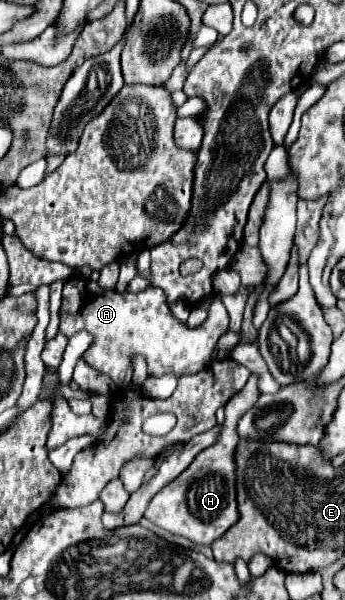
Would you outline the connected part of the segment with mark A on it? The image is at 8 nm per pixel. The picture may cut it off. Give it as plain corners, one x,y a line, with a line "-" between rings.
73,275
65,279
63,303
61,303
59,331
65,337
73,337
79,331
87,331
93,337
91,349
83,353
87,363
97,363
97,369
107,373
119,387
125,387
133,375
133,357
143,355
151,377
163,377
175,373
177,377
187,373
199,373
211,365
211,353
217,339
227,331
229,313
215,295
209,317
195,329
189,329
183,321
171,315
165,293
159,287
147,287
139,293
105,291
91,285
89,279

